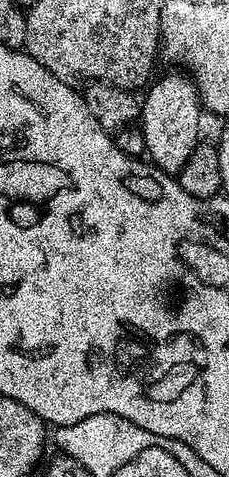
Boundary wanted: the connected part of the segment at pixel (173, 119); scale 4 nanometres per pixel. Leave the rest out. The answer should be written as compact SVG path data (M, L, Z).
M171 72L175 73L167 73L160 81L155 79L150 82L146 90L147 98L144 96L141 101L141 128L145 135L146 156L150 164L163 173L178 175L181 167L185 167L185 162L189 160L189 155L193 155L193 151L201 143L201 106L194 80L182 72Z

